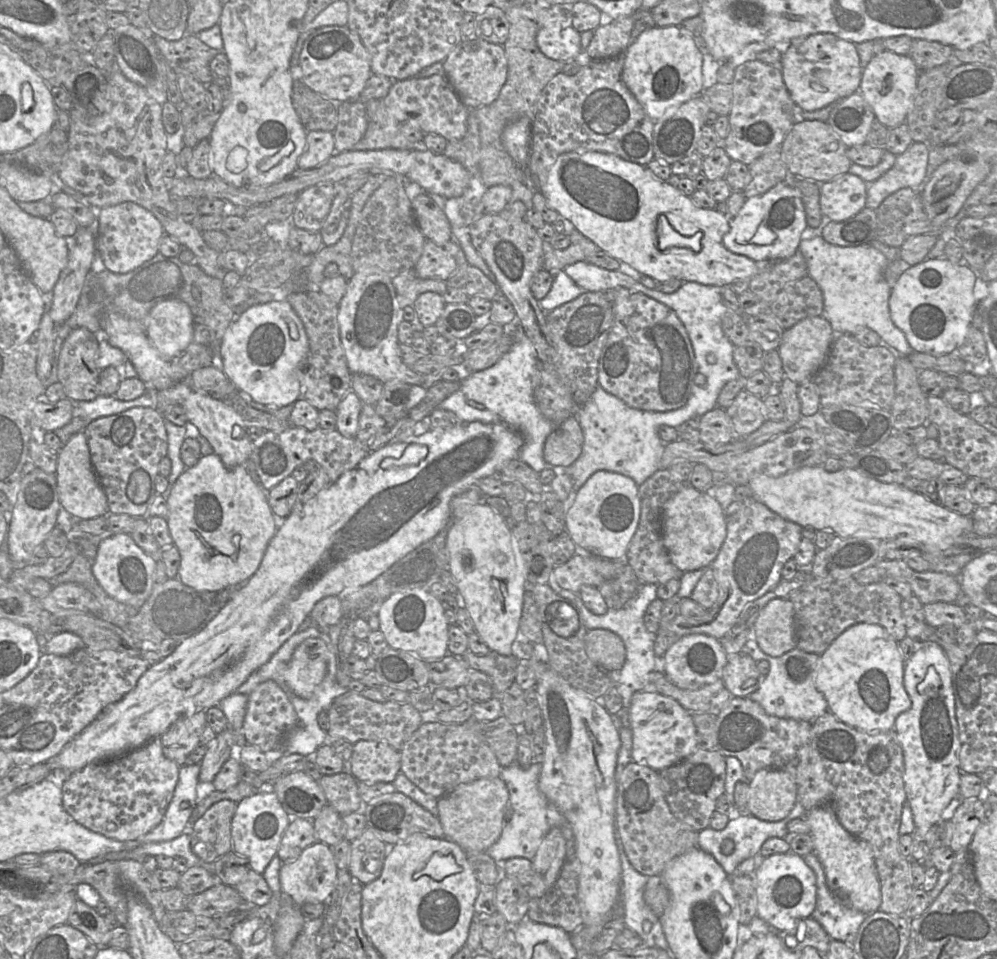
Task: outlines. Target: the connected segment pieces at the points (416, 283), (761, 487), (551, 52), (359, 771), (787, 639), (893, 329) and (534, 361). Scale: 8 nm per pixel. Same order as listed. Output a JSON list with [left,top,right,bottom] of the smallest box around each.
[[392,268,448,308],[747,465,973,551],[536,24,580,61],[347,740,401,785],[752,598,796,657],[798,236,916,356],[438,321,566,475]]

